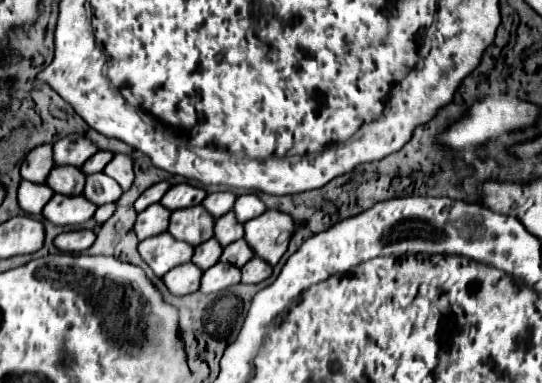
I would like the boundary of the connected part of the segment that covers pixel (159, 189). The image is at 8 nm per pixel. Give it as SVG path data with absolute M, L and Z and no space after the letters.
M160 181L160 183L152 185L150 189L146 189L146 191L138 197L138 201L134 203L134 209L140 213L140 211L144 211L146 207L150 207L152 203L158 203L168 189L170 189L170 183L166 183L166 181Z

